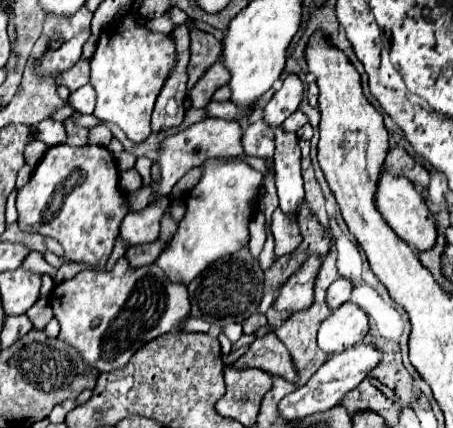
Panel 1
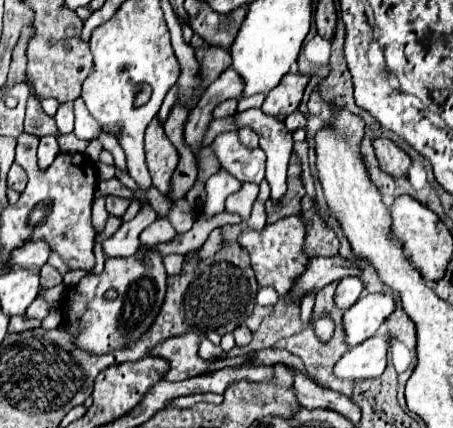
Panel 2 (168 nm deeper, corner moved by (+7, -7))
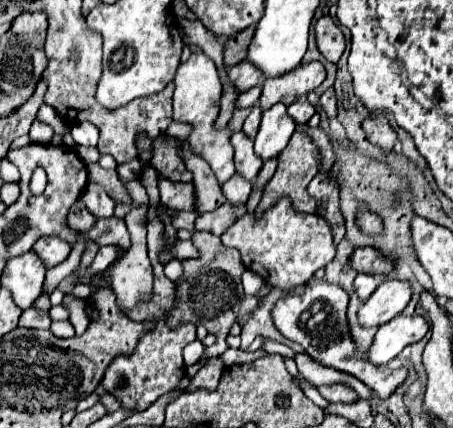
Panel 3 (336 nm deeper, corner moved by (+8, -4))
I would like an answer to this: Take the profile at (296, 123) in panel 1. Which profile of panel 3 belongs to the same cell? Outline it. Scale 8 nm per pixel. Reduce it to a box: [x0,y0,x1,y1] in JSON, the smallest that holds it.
[288,99,314,123]

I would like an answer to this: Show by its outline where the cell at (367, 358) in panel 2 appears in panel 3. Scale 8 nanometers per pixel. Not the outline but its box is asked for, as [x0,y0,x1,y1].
[368,315,428,365]

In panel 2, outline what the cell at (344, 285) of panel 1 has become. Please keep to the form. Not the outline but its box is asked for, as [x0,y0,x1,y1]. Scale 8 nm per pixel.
[335,278,363,310]

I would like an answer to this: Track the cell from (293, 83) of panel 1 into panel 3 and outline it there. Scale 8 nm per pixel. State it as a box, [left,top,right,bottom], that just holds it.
[260,61,326,111]

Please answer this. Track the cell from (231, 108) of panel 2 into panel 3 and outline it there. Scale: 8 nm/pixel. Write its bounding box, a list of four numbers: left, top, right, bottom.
[166,121,192,141]

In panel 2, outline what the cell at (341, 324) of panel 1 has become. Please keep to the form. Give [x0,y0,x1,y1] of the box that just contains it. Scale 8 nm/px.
[343,294,395,348]

